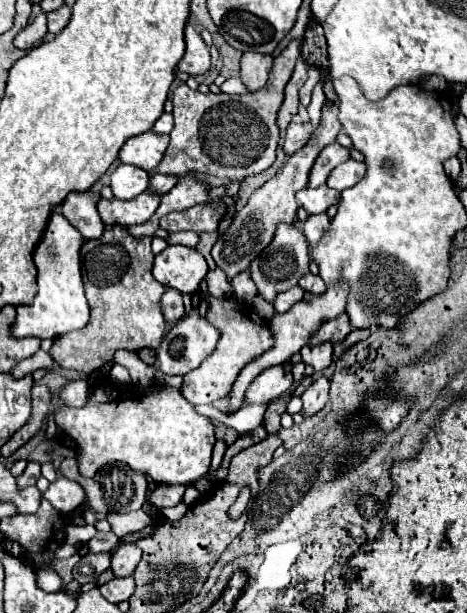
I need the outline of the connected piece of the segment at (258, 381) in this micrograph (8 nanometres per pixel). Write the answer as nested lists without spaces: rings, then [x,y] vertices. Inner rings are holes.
[[[283,366],[267,368],[247,388],[245,402],[247,404],[269,404],[271,400],[277,400],[281,394],[285,394],[291,388],[291,384],[293,384],[293,376]]]

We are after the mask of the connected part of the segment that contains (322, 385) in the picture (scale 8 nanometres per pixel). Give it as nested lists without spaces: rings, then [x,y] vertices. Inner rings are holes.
[[[325,376],[313,380],[313,384],[301,394],[301,400],[303,400],[303,414],[305,418],[317,414],[329,400],[329,380]]]

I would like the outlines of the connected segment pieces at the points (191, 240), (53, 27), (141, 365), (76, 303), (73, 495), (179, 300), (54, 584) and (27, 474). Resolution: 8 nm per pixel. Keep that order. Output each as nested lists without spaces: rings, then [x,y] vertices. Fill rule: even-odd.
[[[173,232],[173,234],[169,234],[169,238],[167,238],[167,242],[169,244],[185,244],[185,246],[195,246],[197,242],[199,242],[199,234],[197,232]]]
[[[64,4],[59,9],[47,13],[48,31],[53,34],[58,34],[65,28],[71,18],[72,9]]]
[[[119,350],[115,352],[115,364],[121,364],[129,370],[131,374],[131,380],[133,384],[137,386],[147,386],[147,384],[153,384],[155,382],[155,376],[153,376],[153,368],[149,364],[145,364],[137,354],[133,352],[125,352],[125,350]]]
[[[53,212],[49,216],[49,222],[41,234],[39,244],[33,250],[33,262],[37,268],[37,296],[33,300],[31,306],[17,306],[17,318],[11,326],[11,334],[13,338],[27,338],[27,336],[35,336],[35,338],[57,338],[61,334],[73,332],[73,330],[81,330],[87,322],[89,322],[89,302],[85,298],[85,290],[83,290],[83,280],[81,280],[81,256],[79,256],[79,248],[83,246],[83,236],[79,234],[79,230],[75,230],[75,226],[71,226],[67,222],[67,218],[63,218],[63,214]]]
[[[59,476],[55,482],[51,482],[43,498],[47,498],[61,514],[67,514],[69,510],[75,510],[85,500],[85,492],[77,482]]]
[[[167,288],[165,294],[161,296],[161,312],[163,312],[167,322],[177,322],[185,312],[183,294],[179,294],[179,290]]]
[[[44,568],[37,570],[36,574],[39,588],[43,588],[43,590],[47,590],[47,592],[59,592],[59,590],[63,588],[63,586],[61,586],[61,580],[59,580],[59,576],[55,574],[55,571]]]
[[[31,460],[31,462],[27,464],[27,468],[25,468],[25,472],[23,472],[23,474],[21,474],[17,480],[19,480],[19,484],[21,484],[21,486],[29,486],[29,484],[35,484],[39,476],[41,476],[39,462]]]

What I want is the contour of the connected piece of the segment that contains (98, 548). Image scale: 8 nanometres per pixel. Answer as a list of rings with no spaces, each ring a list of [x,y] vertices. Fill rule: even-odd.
[[[97,532],[95,538],[87,542],[89,552],[111,552],[113,548],[119,546],[119,538],[113,532]]]

